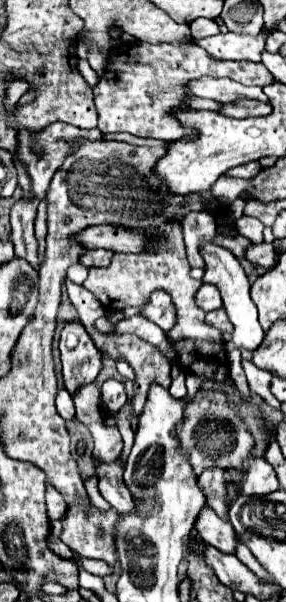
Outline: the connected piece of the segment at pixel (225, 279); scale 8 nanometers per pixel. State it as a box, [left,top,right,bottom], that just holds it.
[201,242,265,352]

